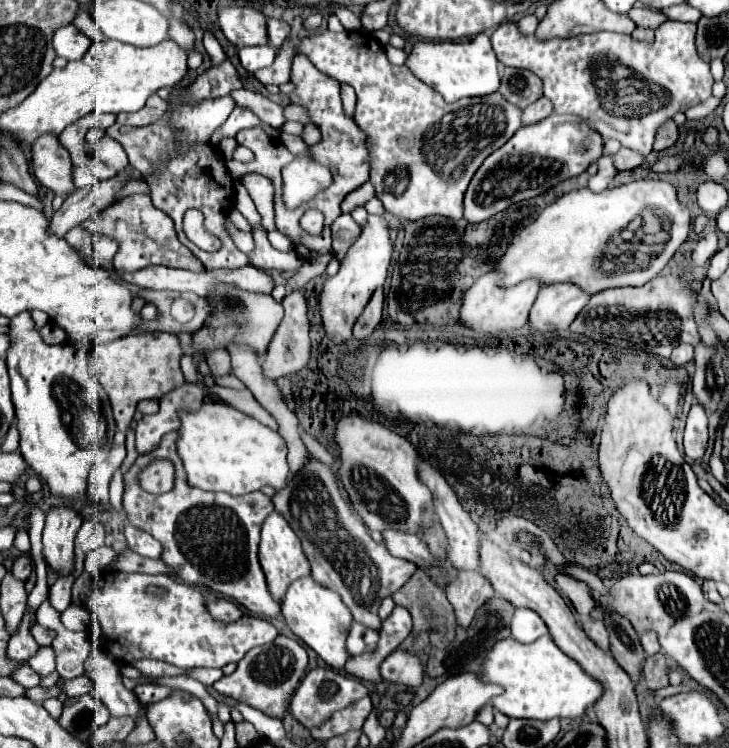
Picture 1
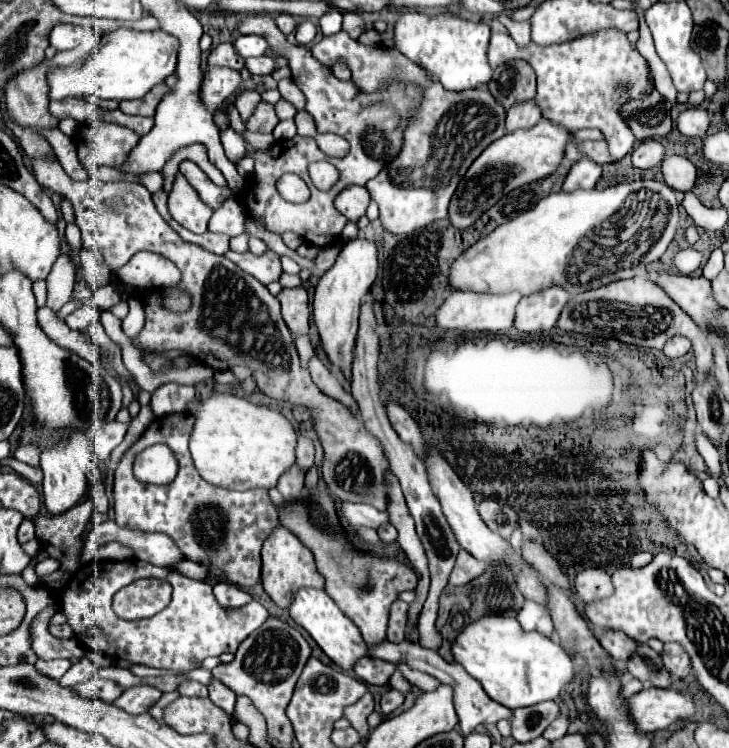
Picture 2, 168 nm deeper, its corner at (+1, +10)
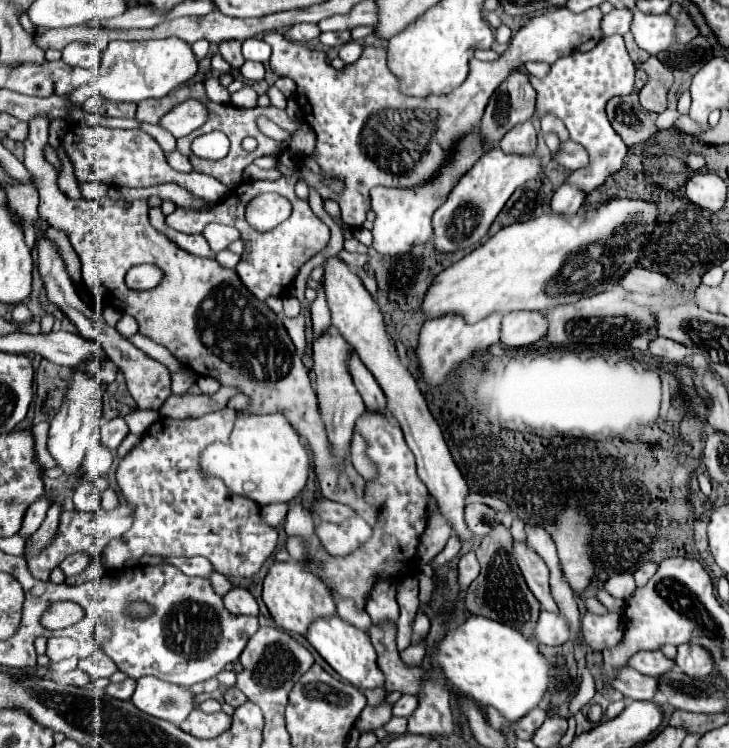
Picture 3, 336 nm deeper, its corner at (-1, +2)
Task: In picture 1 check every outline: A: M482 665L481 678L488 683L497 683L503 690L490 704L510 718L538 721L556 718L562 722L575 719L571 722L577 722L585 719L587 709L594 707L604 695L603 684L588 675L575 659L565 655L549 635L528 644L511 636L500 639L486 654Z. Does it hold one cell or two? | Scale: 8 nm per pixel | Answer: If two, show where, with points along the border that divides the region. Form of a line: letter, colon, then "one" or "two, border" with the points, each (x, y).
A: one

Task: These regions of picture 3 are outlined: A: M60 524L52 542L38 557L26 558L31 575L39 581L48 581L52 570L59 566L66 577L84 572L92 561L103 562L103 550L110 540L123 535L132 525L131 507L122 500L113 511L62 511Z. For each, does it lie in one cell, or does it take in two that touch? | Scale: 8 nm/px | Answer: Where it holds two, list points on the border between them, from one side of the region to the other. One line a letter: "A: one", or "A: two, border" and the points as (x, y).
A: two, border (93, 560), (86, 552), (76, 551), (71, 552), (59, 565)

